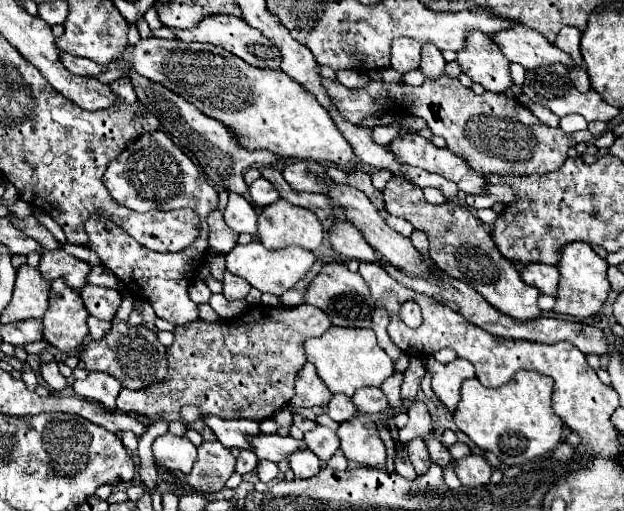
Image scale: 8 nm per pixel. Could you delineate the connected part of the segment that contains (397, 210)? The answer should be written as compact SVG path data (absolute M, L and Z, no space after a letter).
M392 177L392 181L386 185L384 201L386 211L390 215L402 217L410 221L414 229L428 233L430 239L428 253L444 273L472 285L492 307L496 307L500 313L508 317L528 321L542 315L538 307L540 291L522 281L520 273L496 249L496 243L492 241L490 233L482 227L480 219L464 203L458 201L446 201L442 205L426 203L422 189L402 177Z

